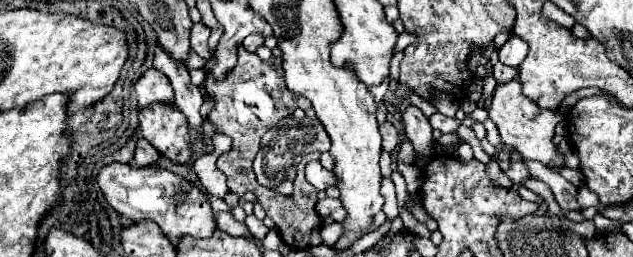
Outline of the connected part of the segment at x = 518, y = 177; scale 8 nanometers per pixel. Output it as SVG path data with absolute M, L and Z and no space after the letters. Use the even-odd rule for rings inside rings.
M511 160L511 164L509 164L509 168L507 168L505 174L507 174L513 182L523 182L523 180L529 178L529 170L527 170L527 166L525 166L521 160Z

